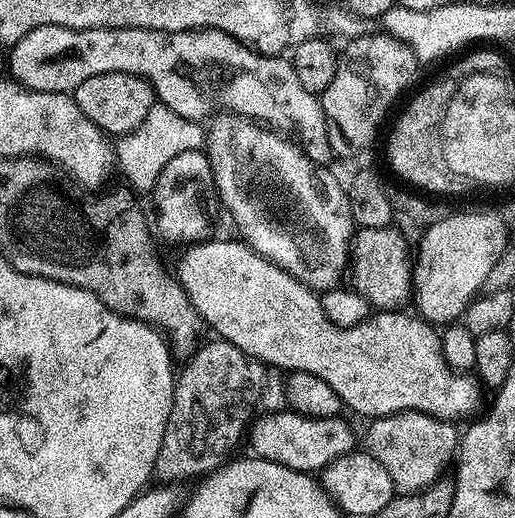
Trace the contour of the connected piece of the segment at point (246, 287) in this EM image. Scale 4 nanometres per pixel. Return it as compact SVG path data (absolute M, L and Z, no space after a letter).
M213 239L190 243L186 247L189 249L177 260L175 275L198 317L204 323L206 320L220 339L239 346L239 350L266 366L274 364L277 368L285 368L286 373L306 372L315 374L315 378L323 378L323 382L339 394L348 411L350 408L368 418L396 412L426 412L453 422L456 416L472 410L478 385L472 375L458 374L446 368L441 354L441 337L428 320L416 314L408 316L405 310L377 310L359 326L340 328L323 314L320 295L316 291L313 293L306 281L287 274L240 239Z

